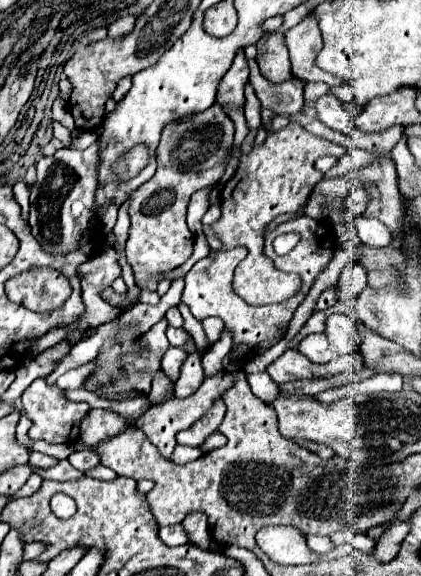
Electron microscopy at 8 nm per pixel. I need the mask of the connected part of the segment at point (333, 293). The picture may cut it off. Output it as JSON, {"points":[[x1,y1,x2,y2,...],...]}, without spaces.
{"points":[[328,287,328,289,320,295,320,299,318,299,318,303,316,303,316,311,318,311,318,309,328,309,328,307,332,307,332,305,336,303,336,299,338,299,338,287]]}

